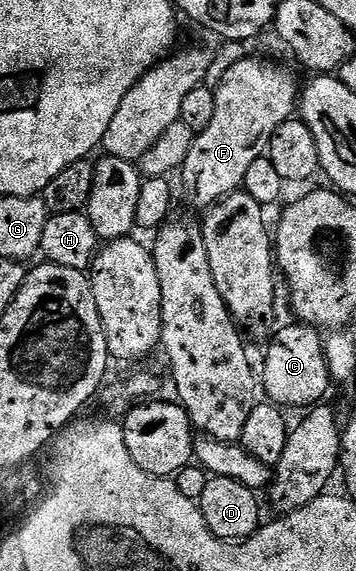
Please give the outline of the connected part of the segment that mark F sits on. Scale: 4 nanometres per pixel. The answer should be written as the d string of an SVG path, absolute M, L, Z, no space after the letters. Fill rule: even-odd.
M239 60L235 65L232 66L231 69L228 70L227 73L223 76L223 81L220 84L217 84L215 88L215 97L217 98L217 106L213 113L213 123L208 126L205 131L198 133L196 135L195 140L191 144L191 149L189 150L189 154L185 158L185 162L183 163L181 169L181 177L183 176L183 196L188 200L189 203L192 204L195 208L201 208L201 210L208 210L214 207L216 203L220 200L226 198L226 196L230 195L233 192L238 191L243 188L243 179L245 178L245 174L249 174L249 166L253 166L253 162L260 158L266 157L269 152L269 145L271 139L273 138L273 134L276 130L278 130L282 124L284 124L287 120L292 119L296 115L297 112L297 101L301 96L301 88L300 85L295 85L295 80L290 76L289 73L286 72L283 68L278 68L275 64L270 64L267 60Z

